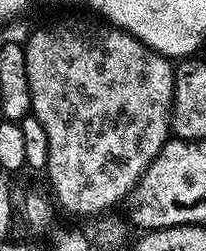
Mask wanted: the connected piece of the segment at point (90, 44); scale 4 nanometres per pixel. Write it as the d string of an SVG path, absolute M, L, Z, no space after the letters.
M55 22L52 26L43 26L28 36L23 46L25 52L25 72L29 72L29 92L31 93L31 114L45 128L45 136L49 136L49 160L45 177L51 181L51 190L55 198L67 210L75 214L91 214L99 216L110 206L115 206L119 201L126 199L134 190L141 176L149 168L149 164L161 152L161 148L171 134L171 101L175 87L175 66L155 50L151 50L141 40L132 34L120 30L118 26L95 22Z

